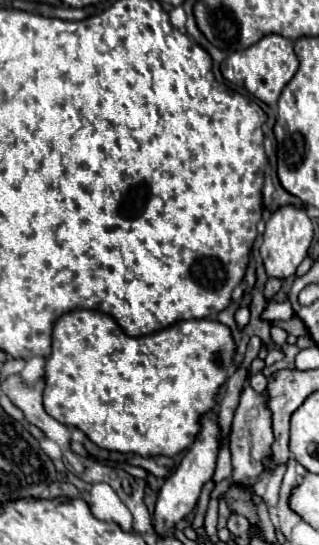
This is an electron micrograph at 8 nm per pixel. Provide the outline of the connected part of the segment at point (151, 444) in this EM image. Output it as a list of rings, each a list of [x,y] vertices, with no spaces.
[[[72,310],[72,312],[62,314],[54,322],[54,328],[52,328],[52,352],[50,356],[46,356],[46,366],[44,366],[44,410],[48,410],[48,414],[52,414],[52,418],[56,418],[58,422],[64,422],[66,426],[74,426],[82,430],[100,448],[116,450],[116,452],[132,452],[140,456],[158,456],[158,454],[176,456],[178,452],[190,448],[190,444],[194,442],[196,432],[200,430],[200,416],[216,406],[216,396],[218,396],[220,386],[228,378],[226,370],[232,364],[234,350],[236,346],[230,336],[230,328],[214,320],[184,320],[164,330],[158,330],[150,336],[132,338],[132,336],[126,336],[122,328],[116,324],[116,320],[110,318],[108,314],[100,314],[96,310]]]

